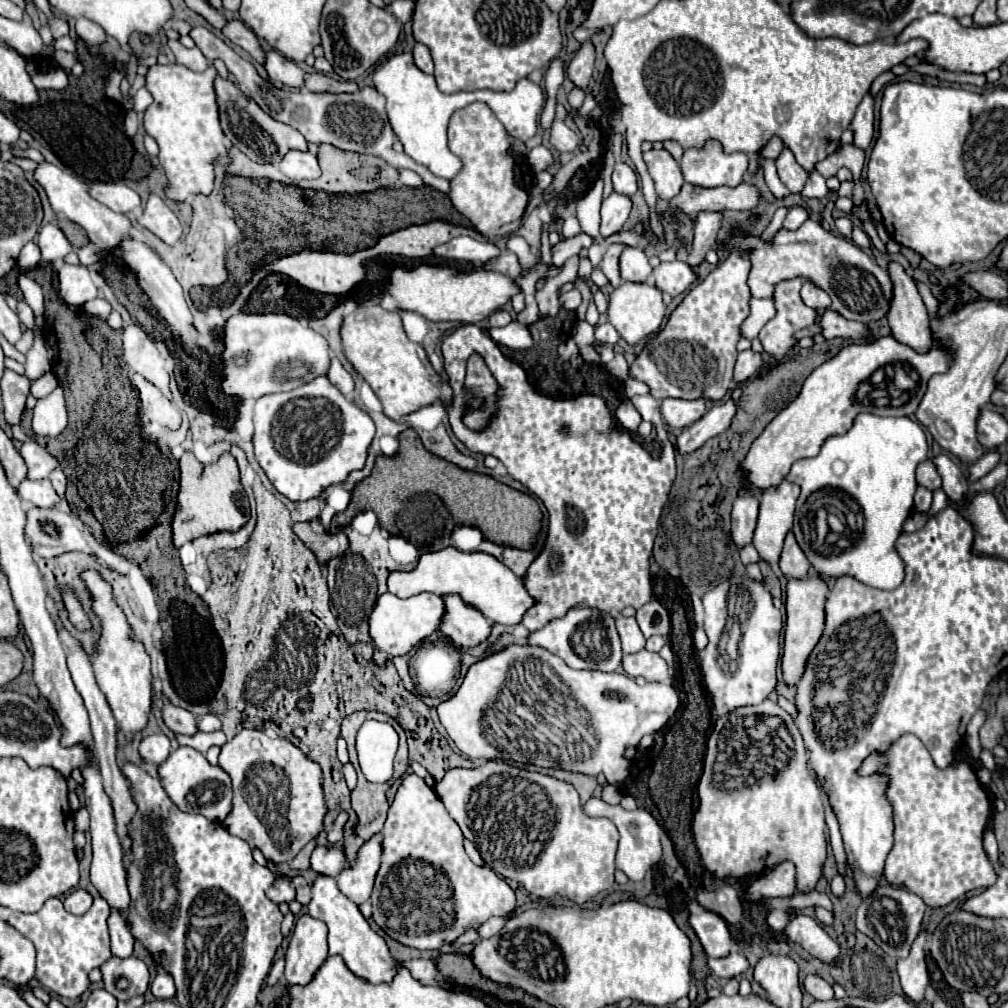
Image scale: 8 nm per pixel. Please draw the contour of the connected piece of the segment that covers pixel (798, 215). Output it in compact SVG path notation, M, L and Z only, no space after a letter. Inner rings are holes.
M794 206L787 213L783 227L788 230L798 229L809 218L808 211L803 206Z

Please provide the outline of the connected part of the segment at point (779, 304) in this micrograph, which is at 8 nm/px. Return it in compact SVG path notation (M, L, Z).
M792 278L776 284L774 306L776 316L760 330L760 342L764 350L782 362L784 356L796 346L794 334L818 320L818 310L808 308L800 298L800 286L804 278Z

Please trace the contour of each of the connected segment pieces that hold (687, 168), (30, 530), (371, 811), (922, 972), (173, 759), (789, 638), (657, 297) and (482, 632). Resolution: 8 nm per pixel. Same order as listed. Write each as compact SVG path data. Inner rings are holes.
M712 140L706 142L702 148L688 148L684 150L680 162L684 180L702 186L702 188L716 188L716 186L738 186L742 176L748 168L748 156L744 152L726 154L720 142Z
M28 508L28 522L26 522L26 538L40 558L56 558L66 552L84 552L94 556L100 566L108 566L100 562L94 548L84 540L80 522L58 508Z
M358 774L358 786L352 792L352 808L358 814L356 834L364 842L376 836L386 822L386 814L388 814L386 790L390 786L392 782L384 786L372 786L372 782L364 782L364 774Z
M922 930L912 944L912 950L906 958L898 958L898 976L902 982L904 994L912 1002L920 1002L924 998L924 988L928 986L928 970L926 970L926 942L928 942L928 930Z
M180 746L178 750L170 752L168 760L158 766L160 782L166 790L166 794L172 798L172 802L182 810L190 814L202 814L208 820L222 822L230 810L232 810L232 784L230 776L220 768L212 766L198 750Z
M806 576L802 580L790 578L786 586L786 638L784 638L784 656L782 656L782 674L788 686L794 686L802 674L808 654L814 650L820 634L824 630L824 602L828 594L828 584L820 576Z
M624 282L618 288L614 288L610 294L608 320L618 330L620 338L630 346L636 346L640 342L654 338L658 334L664 318L666 318L666 304L662 302L662 292L648 282L646 284Z
M446 596L446 616L440 626L440 632L446 634L456 646L460 648L472 648L484 642L490 632L494 622L488 620L480 610L466 606L458 596Z

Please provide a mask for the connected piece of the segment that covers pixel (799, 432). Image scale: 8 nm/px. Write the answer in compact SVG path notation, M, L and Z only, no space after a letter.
M892 336L842 348L832 360L818 366L806 378L798 398L792 400L754 440L742 462L742 470L748 472L746 484L754 490L766 490L780 484L796 460L816 456L824 440L848 432L860 412L878 416L912 416L924 396L930 376L946 372L950 364L950 352L940 348L936 342L926 354L914 352Z

